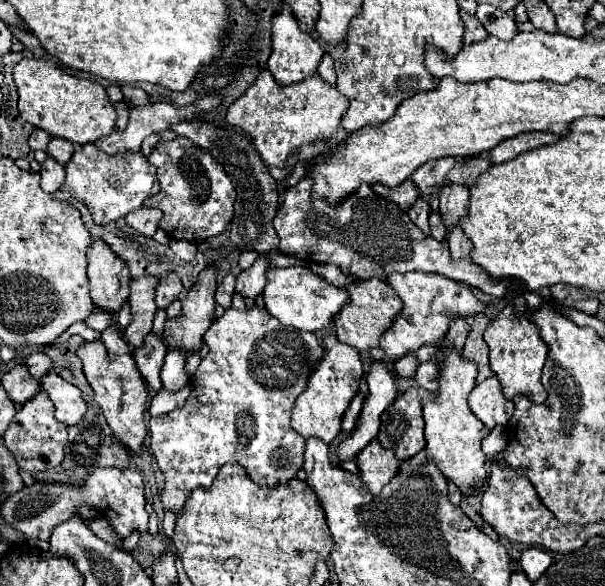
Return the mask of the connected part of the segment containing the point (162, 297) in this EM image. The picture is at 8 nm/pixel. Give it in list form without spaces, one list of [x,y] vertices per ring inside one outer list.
[[[175,271],[167,273],[167,277],[159,277],[159,285],[155,289],[155,301],[157,301],[157,307],[165,309],[171,301],[175,301],[181,293],[183,285],[181,285],[181,279],[177,277]]]

